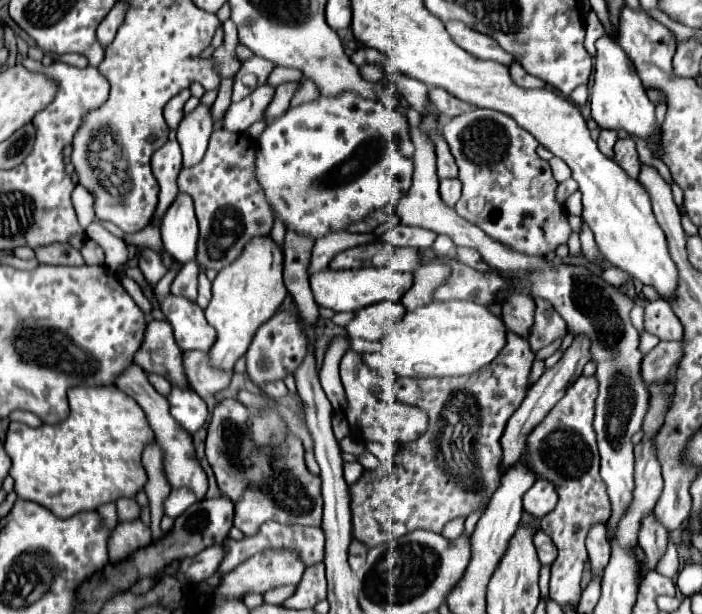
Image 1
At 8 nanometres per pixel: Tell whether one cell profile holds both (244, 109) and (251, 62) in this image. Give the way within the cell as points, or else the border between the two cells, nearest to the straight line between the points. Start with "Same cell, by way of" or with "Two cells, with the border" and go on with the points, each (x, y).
Two cells, with the border (232, 101), (242, 100), (247, 95), (247, 92), (256, 90), (259, 86), (262, 86), (263, 84), (267, 83)

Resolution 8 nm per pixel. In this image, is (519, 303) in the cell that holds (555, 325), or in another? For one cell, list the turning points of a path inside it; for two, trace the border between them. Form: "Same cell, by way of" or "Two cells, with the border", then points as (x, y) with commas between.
Two cells, with the border (528, 339), (528, 335), (534, 320), (534, 299)

